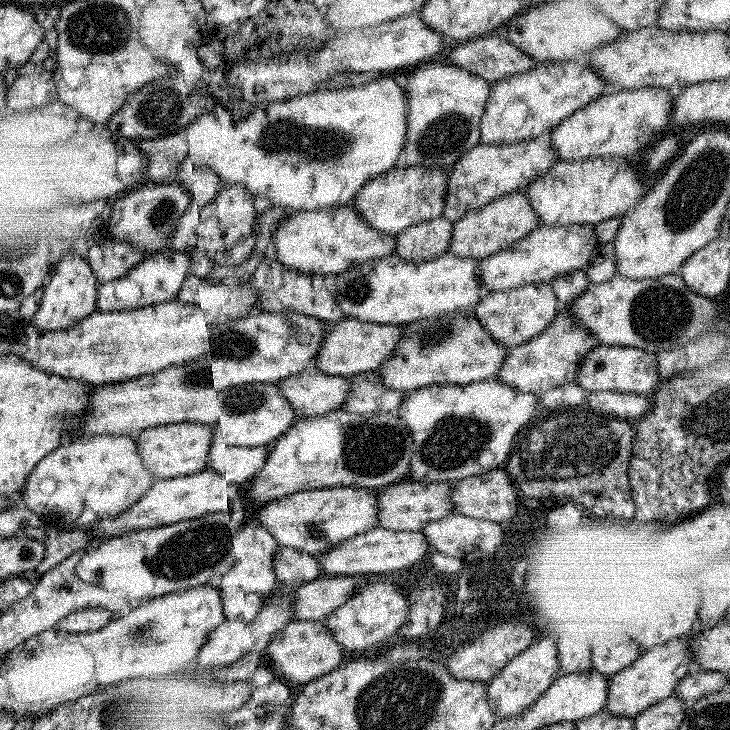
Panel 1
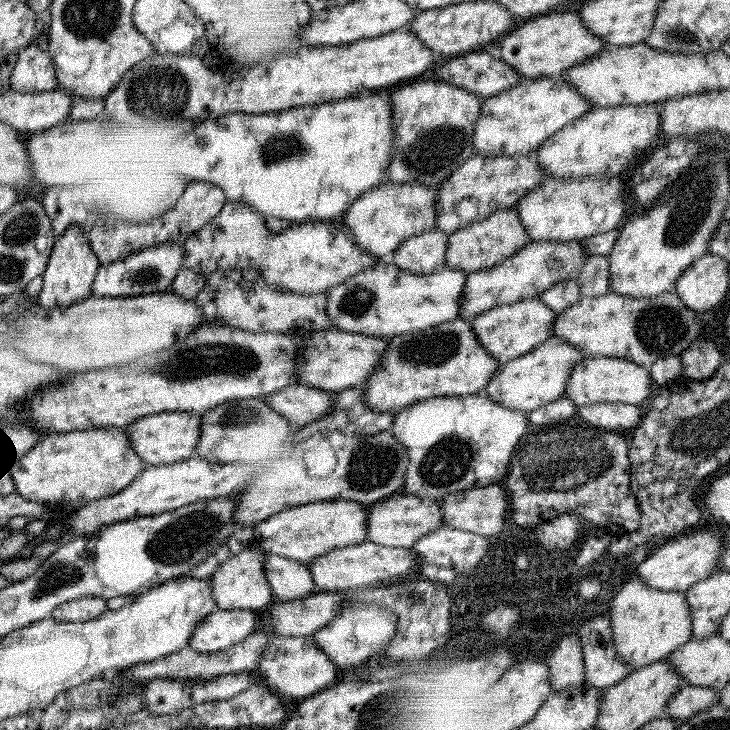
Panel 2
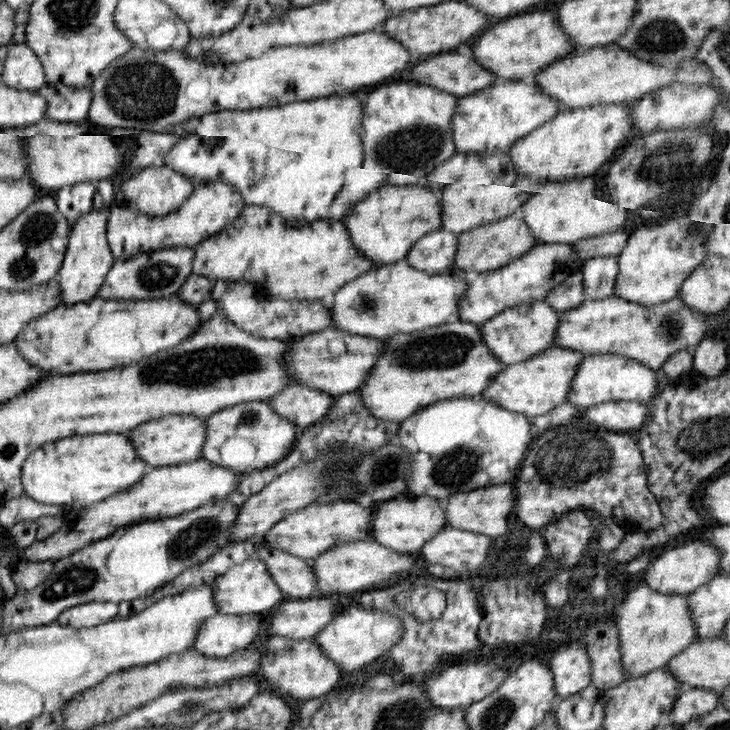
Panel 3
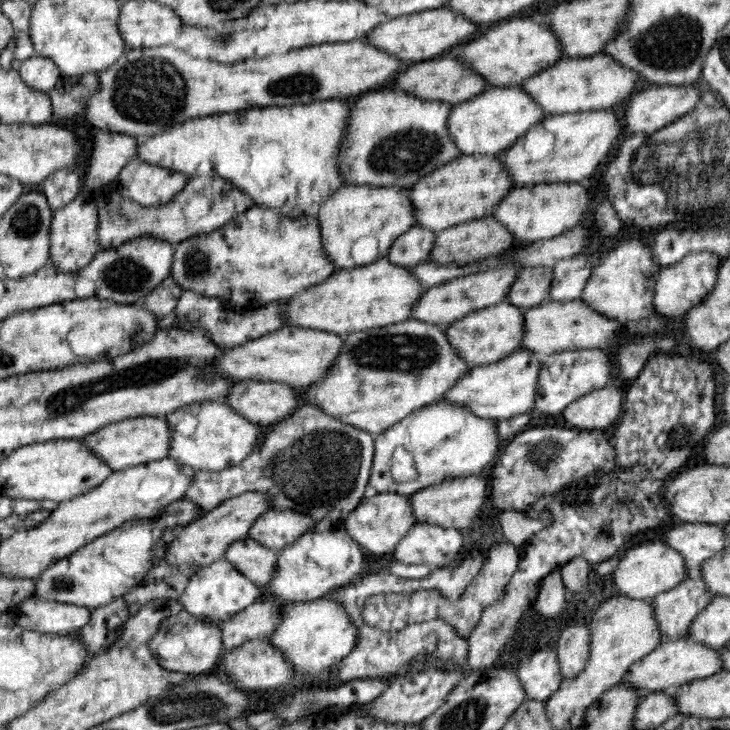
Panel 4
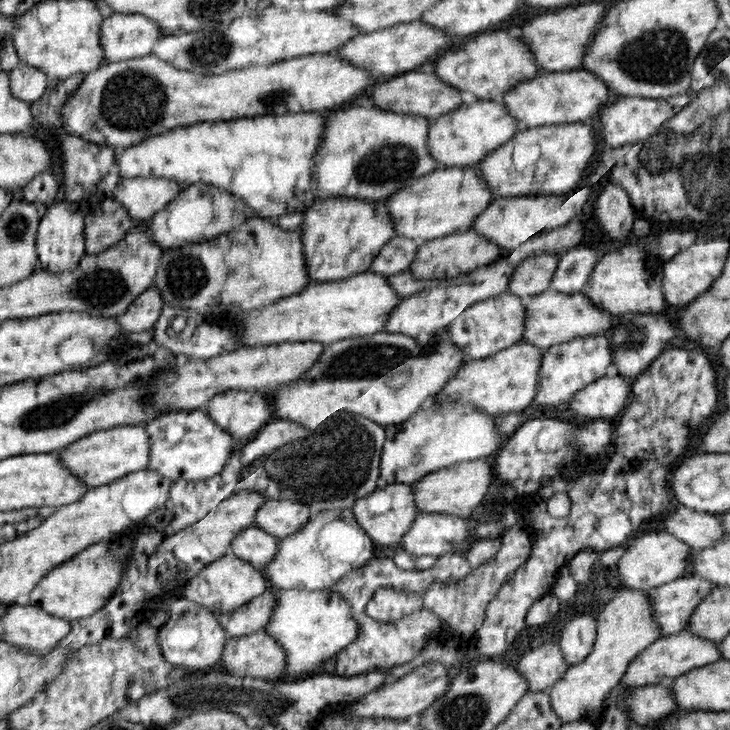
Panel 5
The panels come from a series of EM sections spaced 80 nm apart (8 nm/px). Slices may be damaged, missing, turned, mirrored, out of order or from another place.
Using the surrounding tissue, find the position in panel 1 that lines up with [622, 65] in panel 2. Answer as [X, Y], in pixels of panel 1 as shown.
[621, 51]

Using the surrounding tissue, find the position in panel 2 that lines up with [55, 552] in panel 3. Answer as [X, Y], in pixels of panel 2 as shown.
[41, 550]

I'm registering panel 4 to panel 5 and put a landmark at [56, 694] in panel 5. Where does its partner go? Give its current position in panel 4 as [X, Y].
[44, 705]

